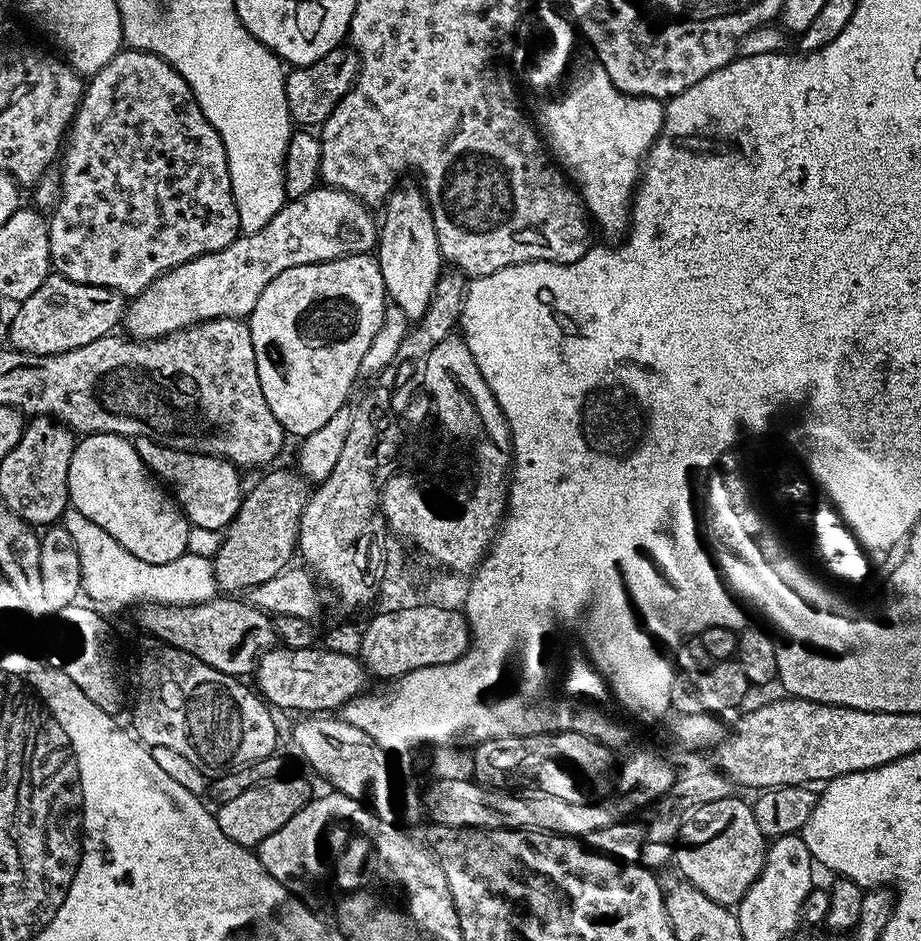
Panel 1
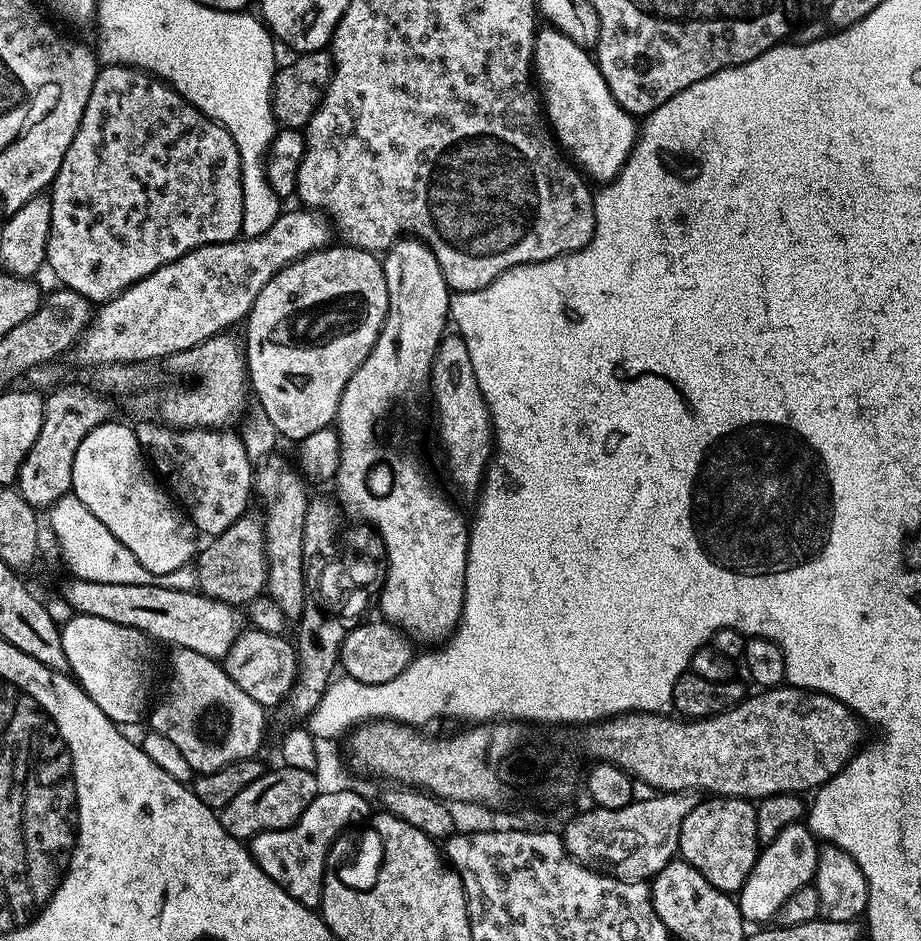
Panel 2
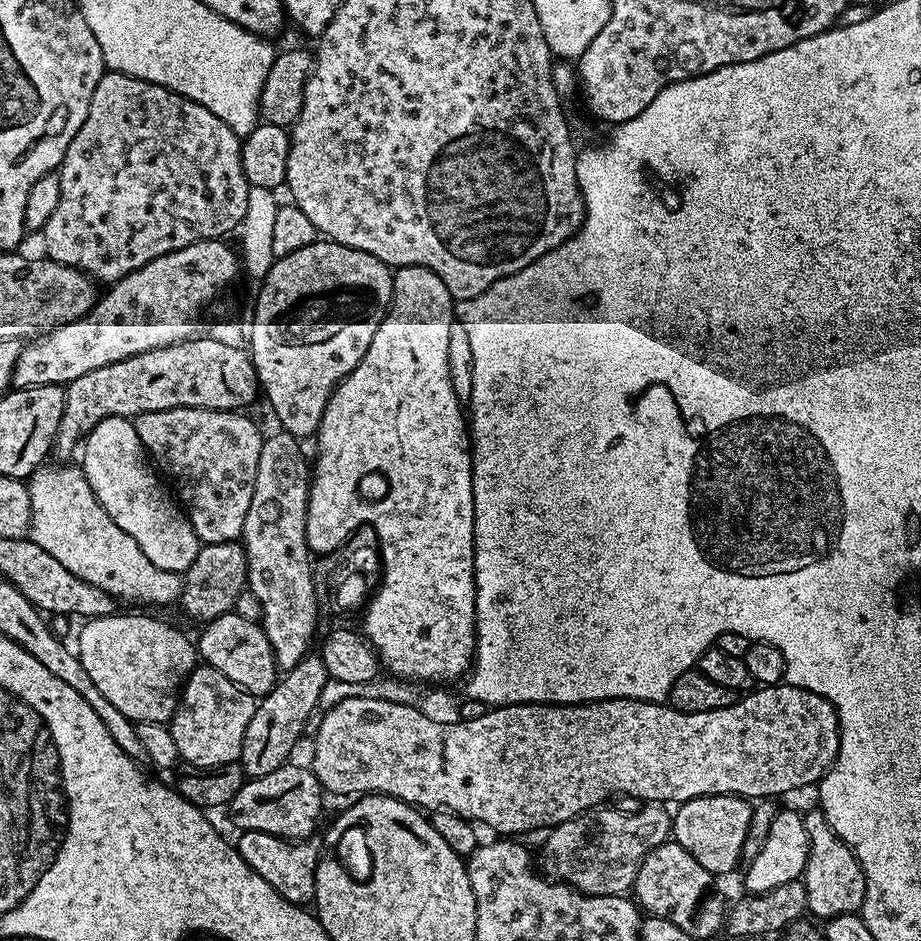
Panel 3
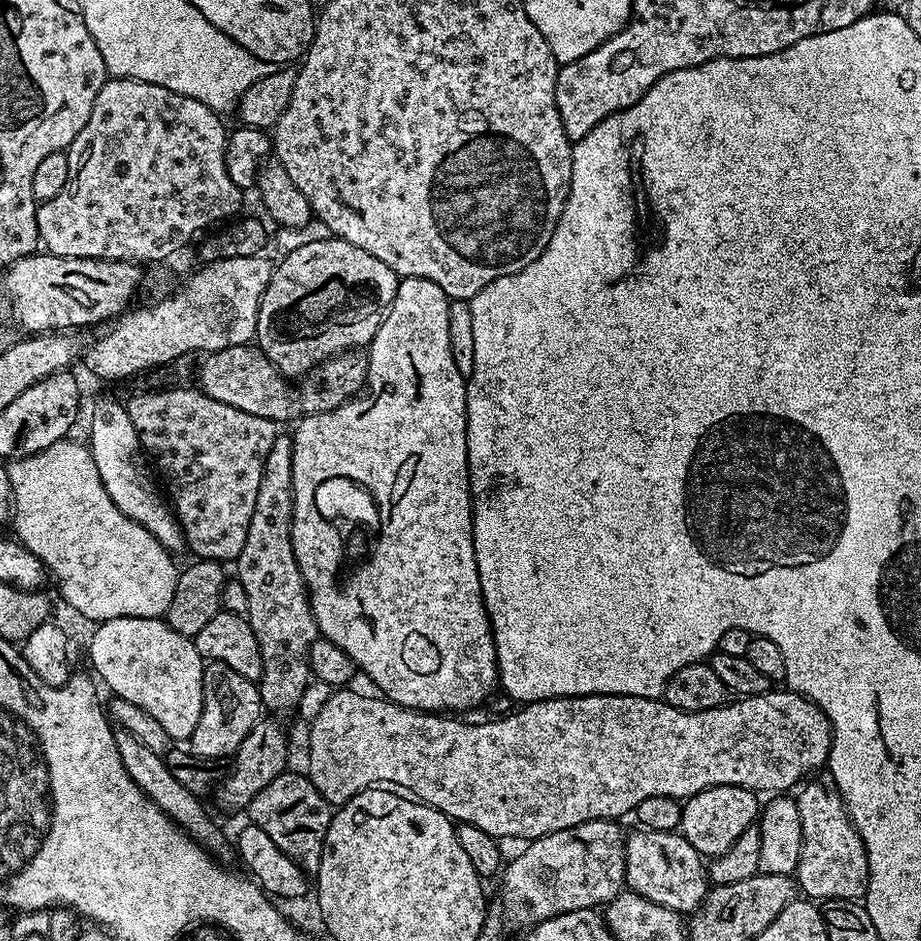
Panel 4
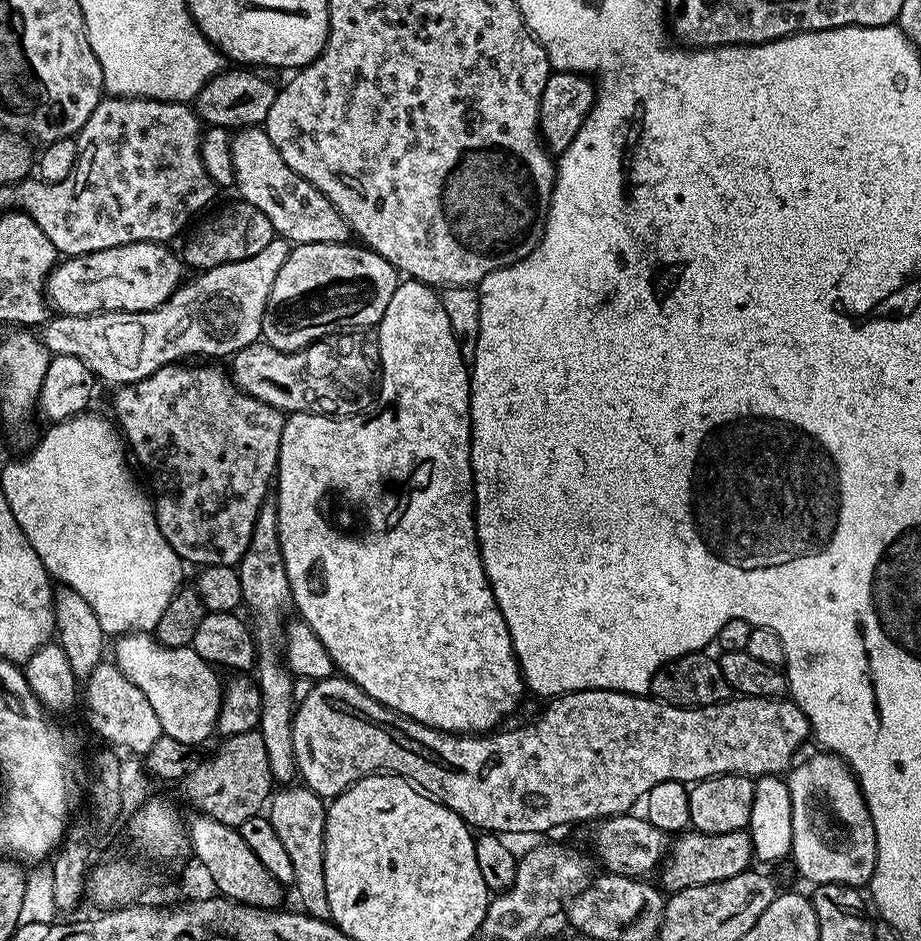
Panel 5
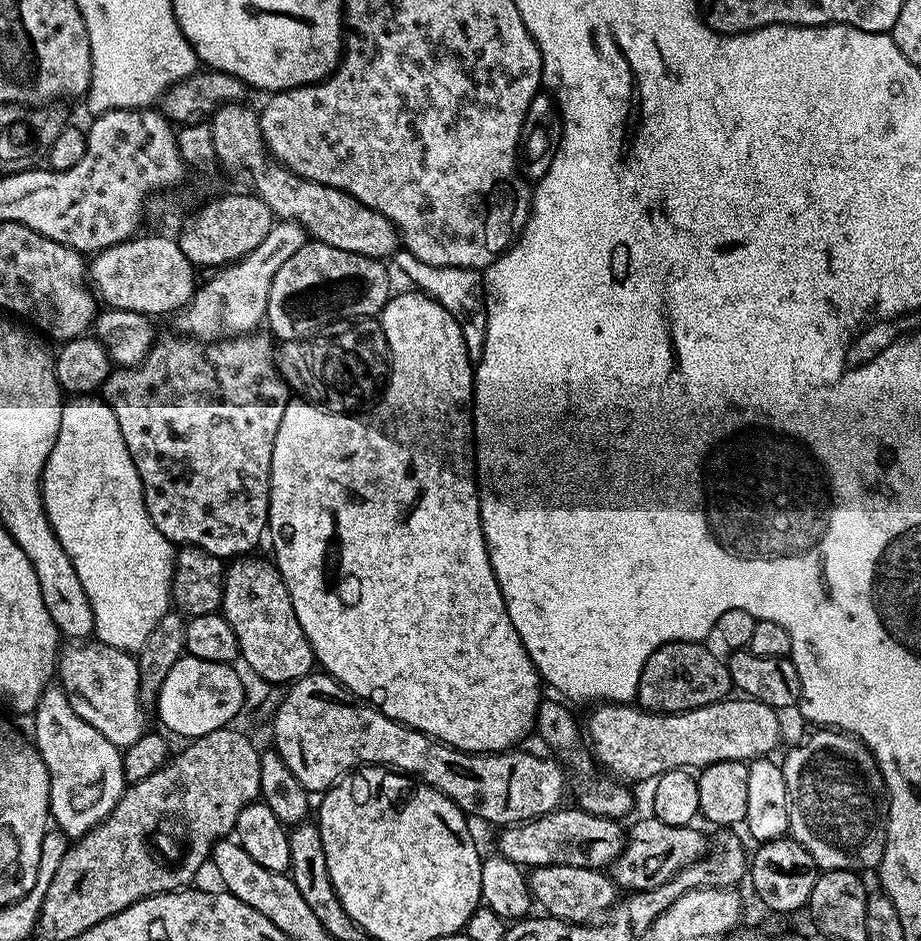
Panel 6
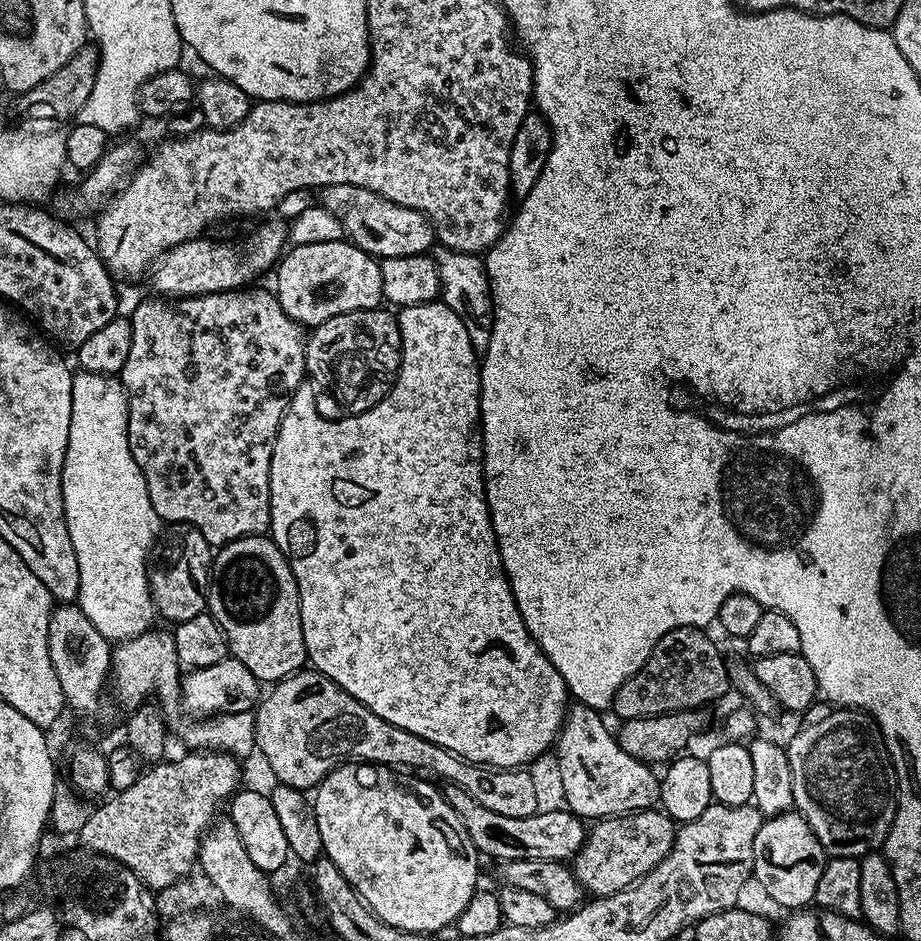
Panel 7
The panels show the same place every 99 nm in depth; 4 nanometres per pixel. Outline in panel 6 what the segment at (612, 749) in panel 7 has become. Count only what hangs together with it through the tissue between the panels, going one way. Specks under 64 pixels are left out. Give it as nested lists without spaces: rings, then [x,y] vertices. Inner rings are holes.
[[[543,699],[539,706],[539,713],[536,716],[536,734],[554,752],[561,761],[567,766],[569,775],[574,776],[577,786],[580,788],[580,796],[576,800],[577,805],[584,812],[592,813],[598,817],[610,817],[612,819],[625,819],[625,815],[631,810],[634,800],[629,792],[629,787],[623,783],[605,776],[602,778],[596,775],[596,762],[593,755],[582,745],[579,744],[580,736],[574,730],[574,718],[571,710],[562,706],[559,699]],[[557,700],[557,701],[556,701]],[[560,702],[560,703],[559,703]],[[562,758],[563,759],[562,759]],[[596,767],[596,768],[595,768]]]

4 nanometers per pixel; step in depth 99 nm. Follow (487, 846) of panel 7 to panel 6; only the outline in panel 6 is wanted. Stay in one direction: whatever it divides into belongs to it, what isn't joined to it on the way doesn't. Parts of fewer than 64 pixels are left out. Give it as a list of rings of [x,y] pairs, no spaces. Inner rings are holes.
[[[561,806],[555,812],[525,820],[523,824],[507,825],[496,840],[495,851],[528,870],[551,864],[604,870],[624,849],[626,832],[620,826],[619,819],[598,817],[584,812],[579,806]]]

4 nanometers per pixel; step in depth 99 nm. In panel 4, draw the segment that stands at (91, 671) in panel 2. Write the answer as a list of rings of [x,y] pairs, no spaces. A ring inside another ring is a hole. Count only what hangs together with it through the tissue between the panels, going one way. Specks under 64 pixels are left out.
[[[127,616],[126,618],[114,618],[106,620],[95,625],[96,633],[92,636],[92,641],[88,644],[88,656],[92,659],[92,668],[100,675],[99,683],[109,688],[113,693],[113,697],[130,702],[134,706],[138,706],[142,710],[146,710],[146,714],[150,714],[150,718],[154,718],[154,722],[158,722],[158,726],[162,726],[162,730],[166,730],[169,741],[172,742],[188,742],[191,741],[194,734],[194,726],[198,726],[198,718],[202,718],[202,698],[204,697],[204,666],[205,659],[200,655],[196,648],[196,641],[193,637],[178,634],[178,630],[174,630],[163,619],[151,616],[150,618],[134,618]]]

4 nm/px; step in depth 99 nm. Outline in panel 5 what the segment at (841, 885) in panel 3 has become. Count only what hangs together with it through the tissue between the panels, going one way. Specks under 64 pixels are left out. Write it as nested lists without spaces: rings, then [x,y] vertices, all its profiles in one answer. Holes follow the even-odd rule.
[[[827,750],[817,753],[817,756],[812,756],[809,760],[801,759],[786,776],[794,814],[791,859],[796,859],[796,868],[809,880],[809,885],[845,884],[851,888],[863,889],[871,885],[876,869],[876,835],[870,810],[864,801],[860,784],[848,764]]]

